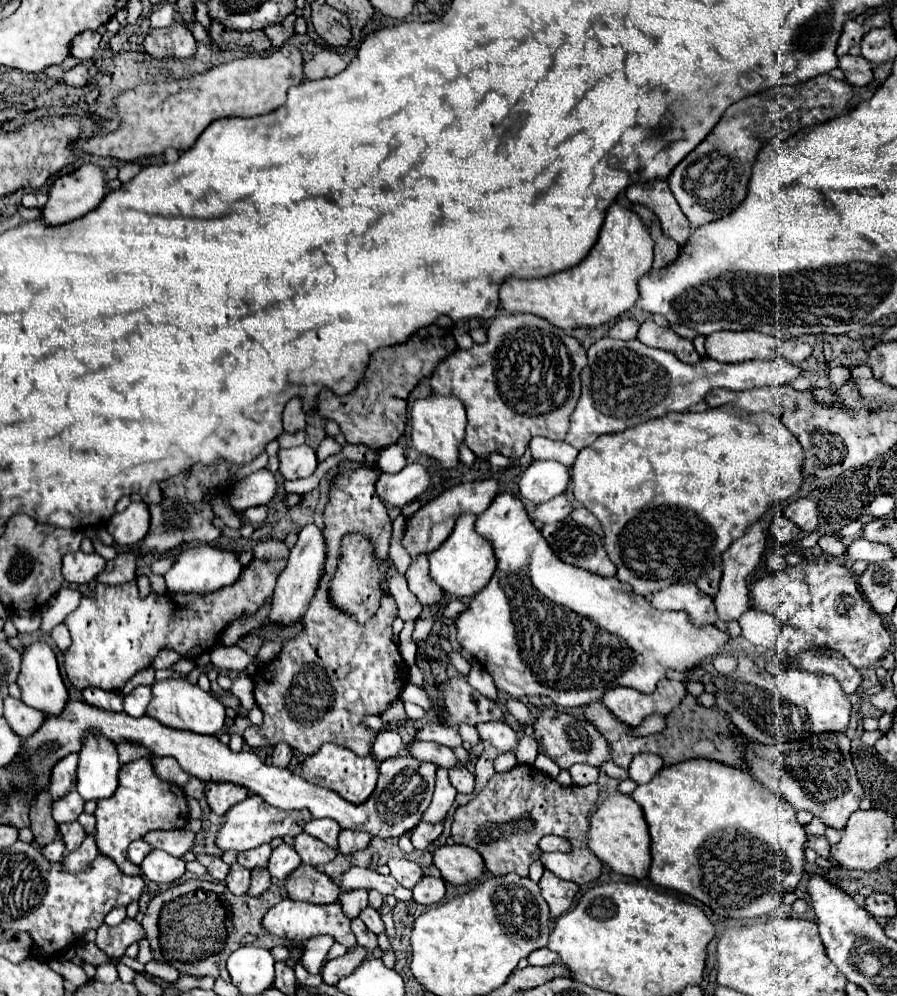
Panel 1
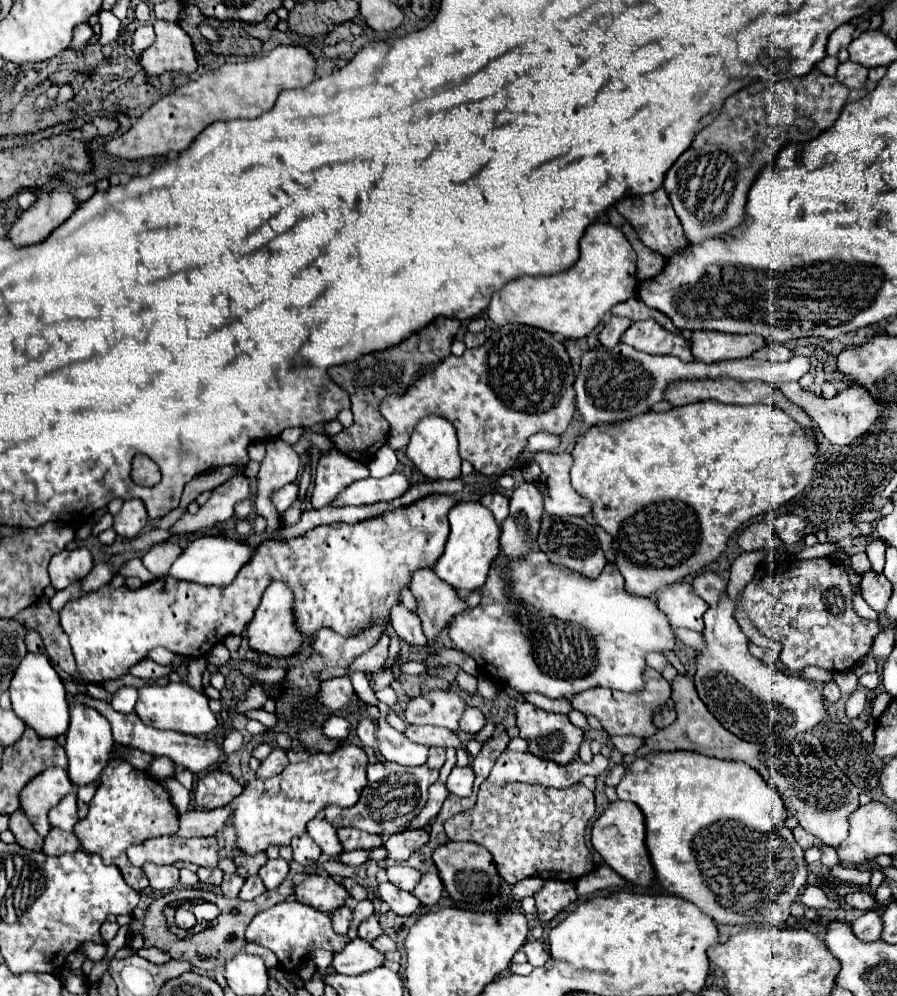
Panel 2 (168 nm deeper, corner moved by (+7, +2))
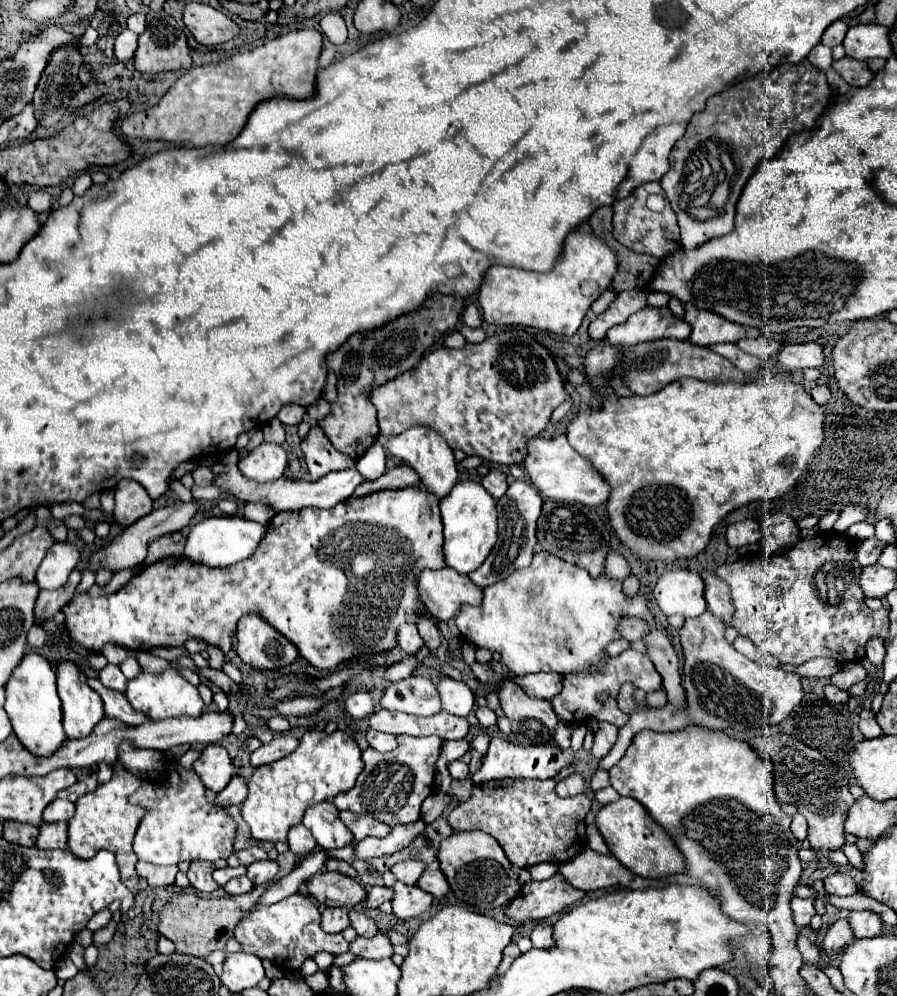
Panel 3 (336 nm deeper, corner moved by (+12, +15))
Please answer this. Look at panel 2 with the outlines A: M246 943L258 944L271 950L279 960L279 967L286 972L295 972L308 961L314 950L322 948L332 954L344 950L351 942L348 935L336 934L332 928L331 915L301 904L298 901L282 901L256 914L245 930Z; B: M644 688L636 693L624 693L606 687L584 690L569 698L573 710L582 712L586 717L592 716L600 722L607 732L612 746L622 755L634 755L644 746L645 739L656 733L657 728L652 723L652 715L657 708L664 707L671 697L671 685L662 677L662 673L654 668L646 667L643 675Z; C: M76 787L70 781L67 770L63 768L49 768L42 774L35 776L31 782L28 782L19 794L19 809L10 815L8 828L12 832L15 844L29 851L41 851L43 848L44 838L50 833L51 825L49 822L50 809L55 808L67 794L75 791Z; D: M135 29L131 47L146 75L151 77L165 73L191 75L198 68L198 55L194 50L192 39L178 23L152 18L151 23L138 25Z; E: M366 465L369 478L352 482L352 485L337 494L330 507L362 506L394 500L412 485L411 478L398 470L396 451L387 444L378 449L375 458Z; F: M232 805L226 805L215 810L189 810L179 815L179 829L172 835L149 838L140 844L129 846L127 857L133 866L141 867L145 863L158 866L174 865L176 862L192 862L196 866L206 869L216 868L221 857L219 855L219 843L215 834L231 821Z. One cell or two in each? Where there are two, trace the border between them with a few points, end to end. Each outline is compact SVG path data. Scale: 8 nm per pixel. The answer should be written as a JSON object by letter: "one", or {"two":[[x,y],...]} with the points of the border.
{"A":"one","B":{"two":[[610,735],[632,735],[644,739]]},"C":{"two":[[18,809],[23,812],[33,829],[42,839]]},"D":{"two":[[152,22],[154,39],[139,57]]},"E":{"two":[[397,470],[383,477],[369,476]]},"F":{"two":[[176,835],[184,838],[214,836]]}}

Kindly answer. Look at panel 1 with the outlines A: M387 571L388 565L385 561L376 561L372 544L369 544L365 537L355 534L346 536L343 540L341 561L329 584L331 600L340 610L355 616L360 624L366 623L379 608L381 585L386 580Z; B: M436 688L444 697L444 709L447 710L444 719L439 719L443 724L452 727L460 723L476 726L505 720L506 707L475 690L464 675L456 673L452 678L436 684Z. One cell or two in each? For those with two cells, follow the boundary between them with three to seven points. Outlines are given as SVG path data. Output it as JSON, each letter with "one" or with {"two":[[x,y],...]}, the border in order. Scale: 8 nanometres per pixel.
{"A":"one","B":"one"}

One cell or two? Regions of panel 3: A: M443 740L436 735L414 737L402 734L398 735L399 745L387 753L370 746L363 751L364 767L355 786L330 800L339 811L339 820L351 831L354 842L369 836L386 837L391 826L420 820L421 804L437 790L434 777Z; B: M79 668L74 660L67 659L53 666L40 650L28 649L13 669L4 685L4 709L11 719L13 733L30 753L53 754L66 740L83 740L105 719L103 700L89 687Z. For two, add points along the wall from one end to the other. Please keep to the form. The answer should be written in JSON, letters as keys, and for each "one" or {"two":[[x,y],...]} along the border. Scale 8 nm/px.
{"A":{"two":[[339,812],[341,810],[350,810],[356,814],[366,814],[390,826]]},"B":{"two":[[55,666],[56,691],[61,703],[61,723],[63,735],[66,739]]}}

